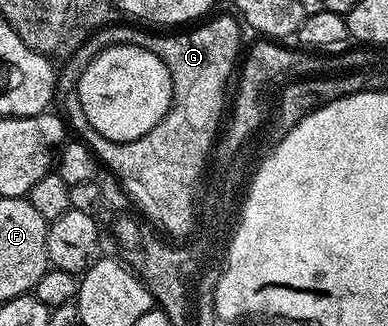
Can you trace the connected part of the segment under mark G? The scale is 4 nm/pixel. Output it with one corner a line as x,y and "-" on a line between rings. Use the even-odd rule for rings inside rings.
210,16
208,20
201,23
206,23
206,25
198,24
193,27
198,27
198,29
193,29
190,33
173,31
170,32
173,33
170,37
160,37
157,33
144,33
143,30
136,29
136,27
141,28
136,24
133,24
133,26
118,23
109,26
107,29
98,29
97,32
88,34
84,38
83,48
75,50
69,57
67,69
72,74
71,76
77,77
88,67
91,59
95,59
110,45
114,43
118,45
138,45
141,49
149,49
156,57
163,59
163,63
171,75
173,101
170,103
165,117
159,119
159,123
155,123
155,127
151,127
151,131
147,131
147,135
143,135
134,141
109,141
103,135
99,135
99,131
95,131
95,127
91,127
91,123
87,123
87,115
83,115
83,107
79,103
76,88
69,87
69,90
65,93
65,113
63,112
63,117
68,128
72,132
74,129
77,132
74,134
92,149
98,162
104,168
106,165
107,168
105,169
116,178
120,188
126,194
131,192
131,179
141,183
141,191
151,189
149,185
155,185
155,191
163,191
163,179
187,179
187,183
191,183
191,181
194,181
193,177
197,177
197,165
201,165
201,157
205,157
205,145
209,145
209,137
213,137
213,125
217,125
217,113
224,113
227,109
225,88
229,85
229,76
232,73
234,76
235,66
238,64
237,52
241,49
241,29
243,30
242,22
236,16
233,16
234,18
212,17

